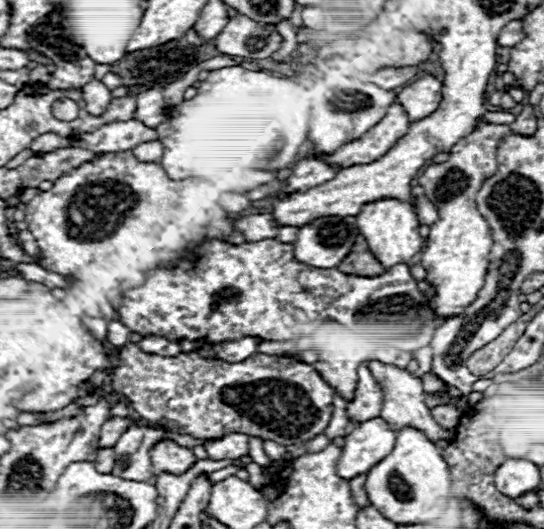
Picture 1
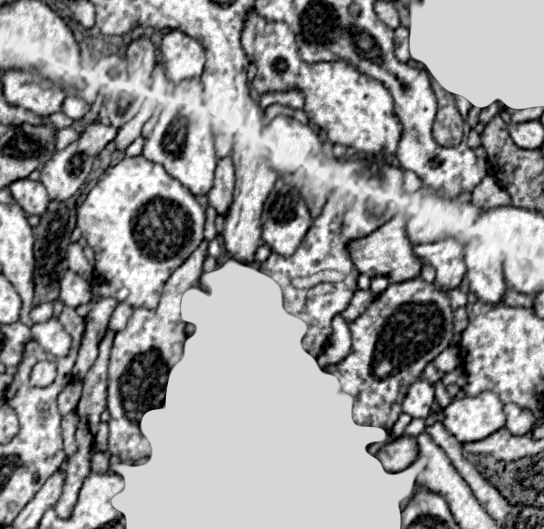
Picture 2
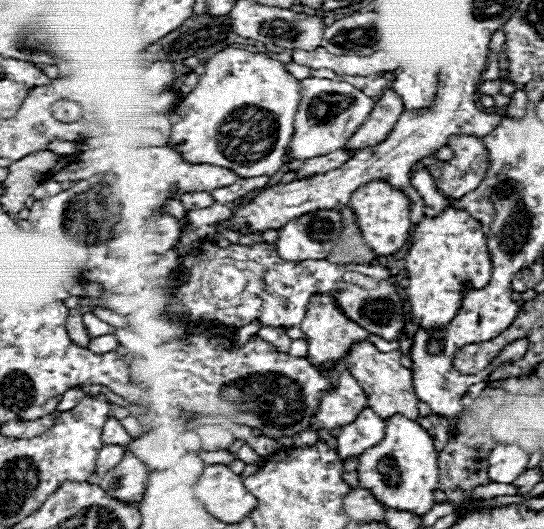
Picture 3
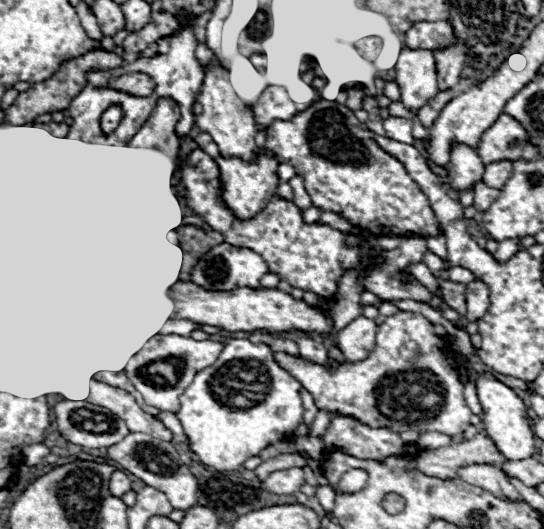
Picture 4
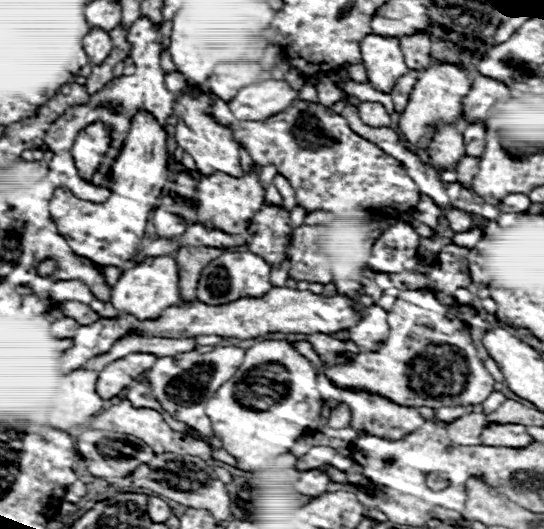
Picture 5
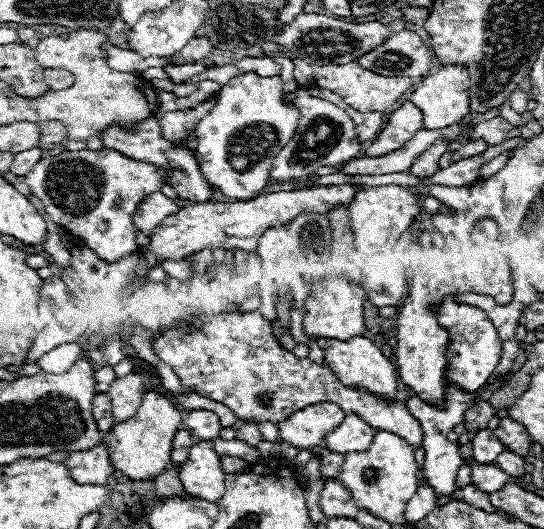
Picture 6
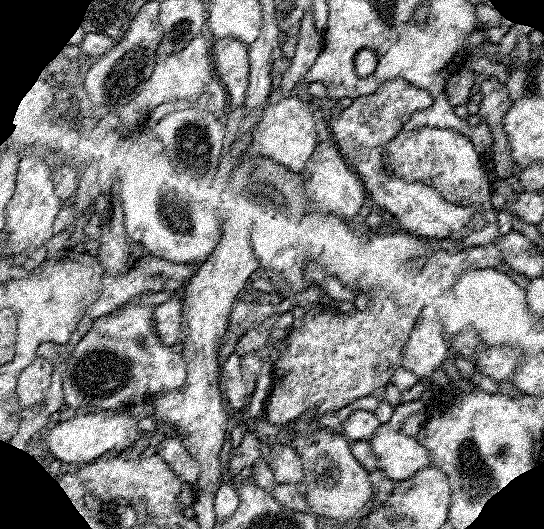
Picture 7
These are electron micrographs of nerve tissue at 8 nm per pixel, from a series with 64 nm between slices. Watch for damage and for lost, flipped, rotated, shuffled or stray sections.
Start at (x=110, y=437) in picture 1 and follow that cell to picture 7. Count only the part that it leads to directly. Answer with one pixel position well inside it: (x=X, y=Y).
(x=263, y=477)

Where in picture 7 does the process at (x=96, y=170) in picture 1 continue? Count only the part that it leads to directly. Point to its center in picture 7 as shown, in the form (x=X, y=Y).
(x=121, y=356)

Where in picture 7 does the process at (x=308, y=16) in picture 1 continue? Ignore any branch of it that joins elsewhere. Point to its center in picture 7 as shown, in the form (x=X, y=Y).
(x=93, y=43)

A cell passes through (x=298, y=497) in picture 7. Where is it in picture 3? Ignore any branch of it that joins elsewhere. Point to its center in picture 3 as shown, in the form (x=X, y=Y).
(x=107, y=460)

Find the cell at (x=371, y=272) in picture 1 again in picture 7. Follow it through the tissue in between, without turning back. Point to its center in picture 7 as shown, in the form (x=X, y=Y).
(x=290, y=184)

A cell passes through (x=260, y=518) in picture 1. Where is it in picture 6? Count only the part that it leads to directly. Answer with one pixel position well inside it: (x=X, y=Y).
(x=202, y=478)

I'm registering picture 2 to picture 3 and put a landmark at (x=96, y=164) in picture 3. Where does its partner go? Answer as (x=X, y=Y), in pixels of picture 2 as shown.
(x=101, y=378)

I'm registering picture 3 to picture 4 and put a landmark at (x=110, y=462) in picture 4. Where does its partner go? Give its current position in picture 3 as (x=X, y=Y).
(x=328, y=8)

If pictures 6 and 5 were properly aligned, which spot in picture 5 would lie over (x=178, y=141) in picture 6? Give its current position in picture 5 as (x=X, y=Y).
(x=337, y=401)

